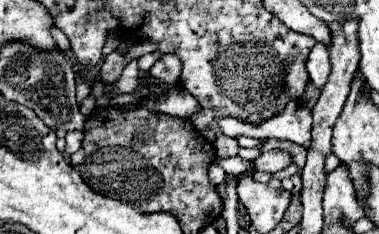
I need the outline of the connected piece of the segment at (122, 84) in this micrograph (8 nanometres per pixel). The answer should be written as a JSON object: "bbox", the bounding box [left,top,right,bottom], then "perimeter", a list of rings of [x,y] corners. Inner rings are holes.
{"bbox":[113,59,139,96],"perimeter":[[[135,59],[124,68],[121,76],[115,83],[115,90],[113,94],[117,96],[124,93],[134,92],[135,88],[138,86],[138,79],[139,67],[138,61]]]}

